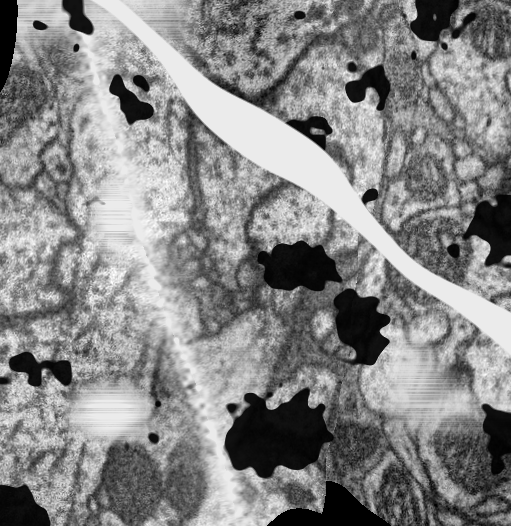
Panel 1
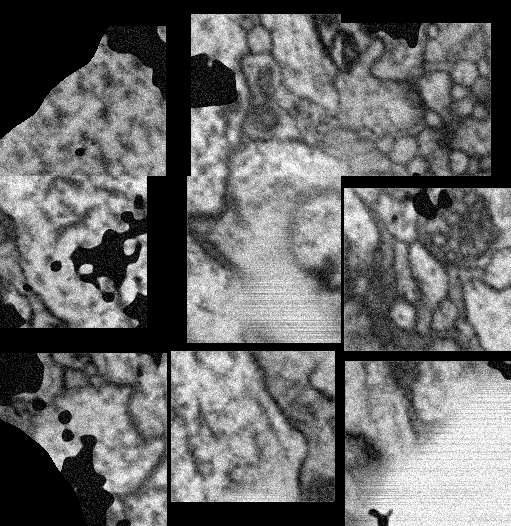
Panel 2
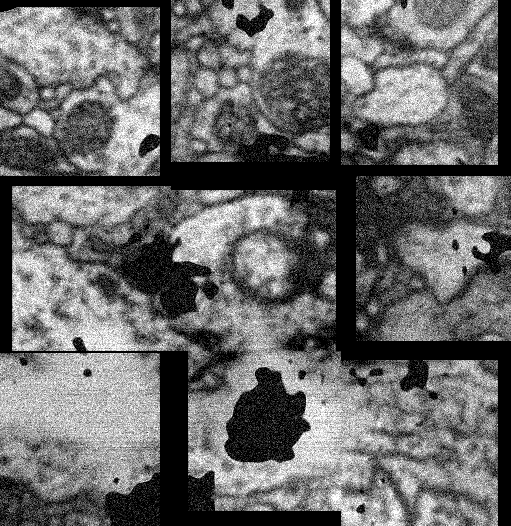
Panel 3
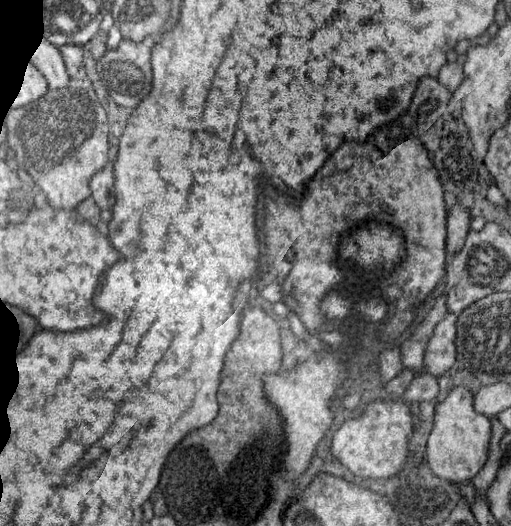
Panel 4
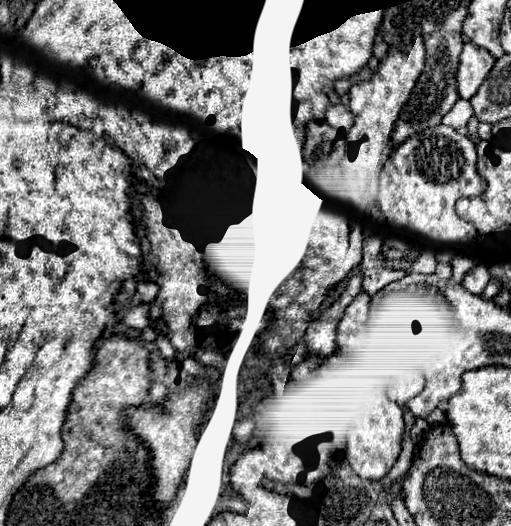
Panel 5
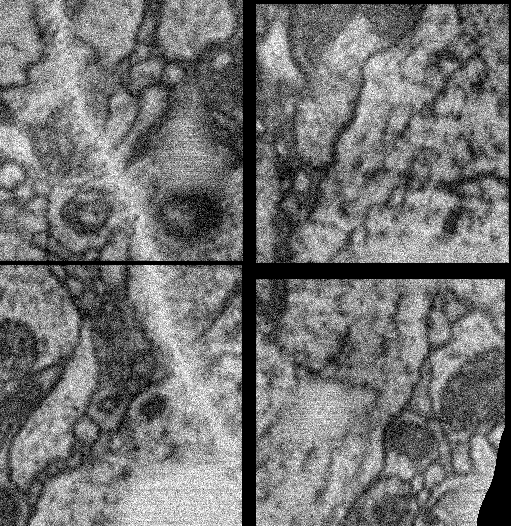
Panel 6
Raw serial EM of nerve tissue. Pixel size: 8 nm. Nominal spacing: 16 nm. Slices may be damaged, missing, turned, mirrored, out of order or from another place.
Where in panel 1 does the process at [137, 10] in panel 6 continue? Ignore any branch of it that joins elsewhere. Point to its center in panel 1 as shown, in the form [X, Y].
[387, 382]

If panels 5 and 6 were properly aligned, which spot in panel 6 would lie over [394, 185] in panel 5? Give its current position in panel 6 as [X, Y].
[62, 330]

